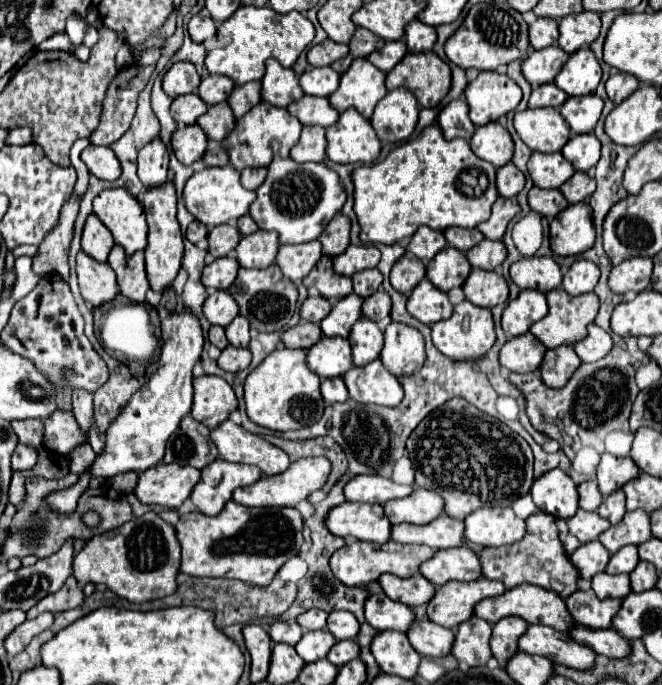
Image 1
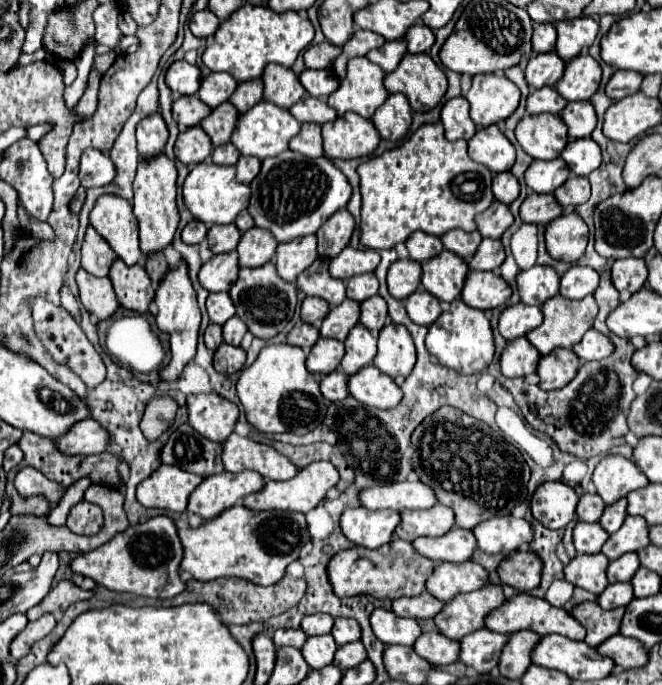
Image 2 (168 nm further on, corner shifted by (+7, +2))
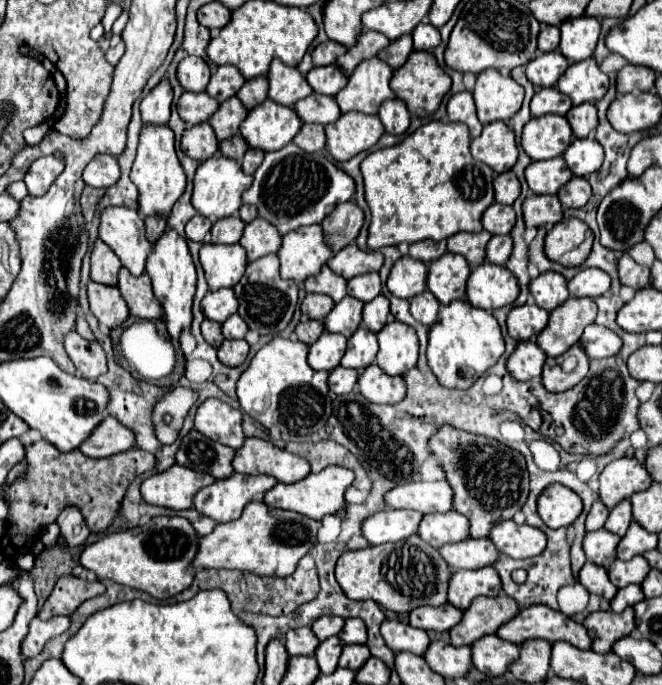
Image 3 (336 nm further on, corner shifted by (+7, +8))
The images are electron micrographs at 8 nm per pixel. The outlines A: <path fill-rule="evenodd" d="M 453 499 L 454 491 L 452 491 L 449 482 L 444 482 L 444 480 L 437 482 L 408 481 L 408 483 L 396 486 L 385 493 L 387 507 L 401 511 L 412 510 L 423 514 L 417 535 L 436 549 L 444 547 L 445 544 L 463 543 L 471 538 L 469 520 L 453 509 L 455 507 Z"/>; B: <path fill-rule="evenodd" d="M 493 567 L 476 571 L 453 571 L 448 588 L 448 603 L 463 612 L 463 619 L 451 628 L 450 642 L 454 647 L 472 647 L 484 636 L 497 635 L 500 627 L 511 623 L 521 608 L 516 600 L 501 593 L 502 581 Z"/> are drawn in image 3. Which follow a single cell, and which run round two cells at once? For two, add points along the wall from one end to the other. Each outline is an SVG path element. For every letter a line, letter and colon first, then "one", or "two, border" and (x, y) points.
A: two, border (453, 509), (443, 514), (423, 515)
B: two, border (500, 593), (493, 597), (477, 597), (463, 612)

